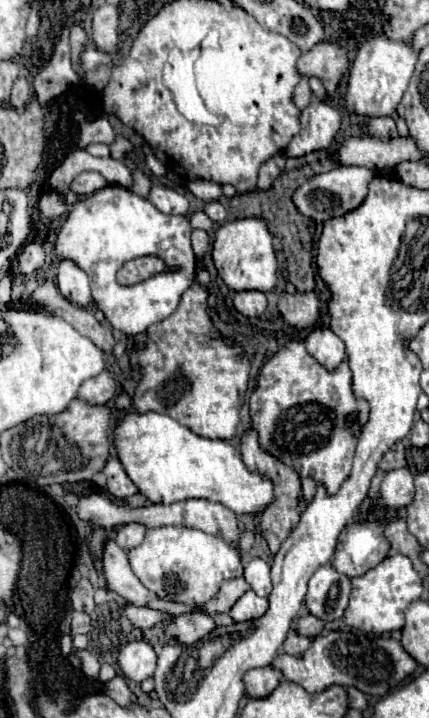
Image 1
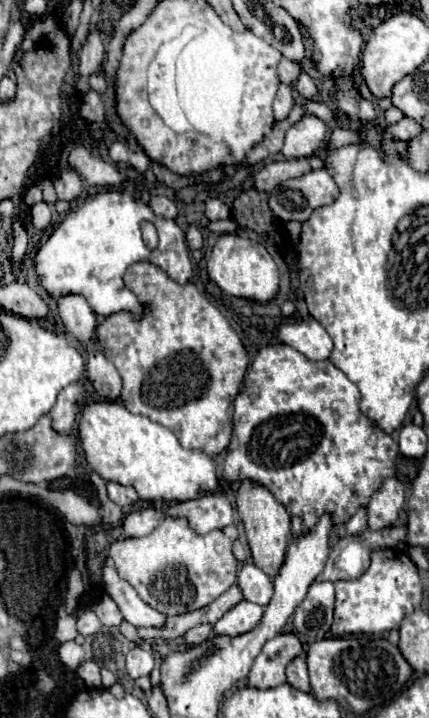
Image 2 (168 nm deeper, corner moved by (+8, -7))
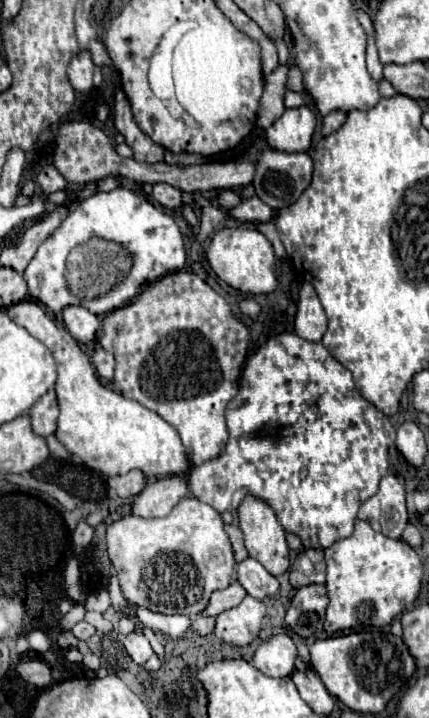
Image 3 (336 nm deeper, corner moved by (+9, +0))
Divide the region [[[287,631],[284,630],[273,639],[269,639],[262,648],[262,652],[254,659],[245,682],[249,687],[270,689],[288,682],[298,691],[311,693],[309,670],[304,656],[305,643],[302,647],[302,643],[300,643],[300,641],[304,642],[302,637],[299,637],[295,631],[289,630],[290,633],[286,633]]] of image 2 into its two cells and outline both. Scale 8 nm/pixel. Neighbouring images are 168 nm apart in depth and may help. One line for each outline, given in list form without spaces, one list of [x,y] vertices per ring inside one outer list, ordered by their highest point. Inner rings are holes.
[[[284,630],[281,634],[269,639],[262,652],[254,659],[252,668],[248,672],[246,684],[257,689],[270,689],[287,682],[285,675],[287,665],[296,656],[304,655],[305,643],[295,631]]]
[[[296,656],[294,660],[287,665],[285,675],[287,682],[294,689],[303,693],[311,693],[311,685],[309,680],[309,670],[305,661],[305,656]]]

